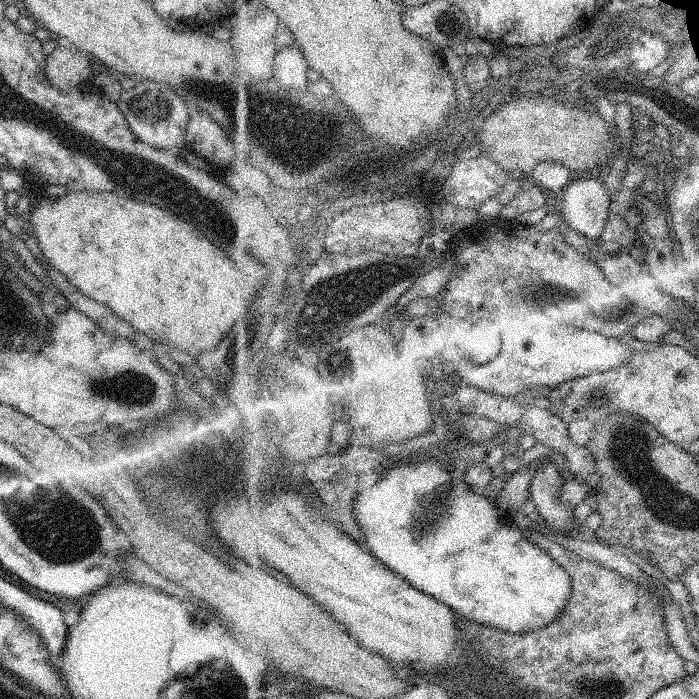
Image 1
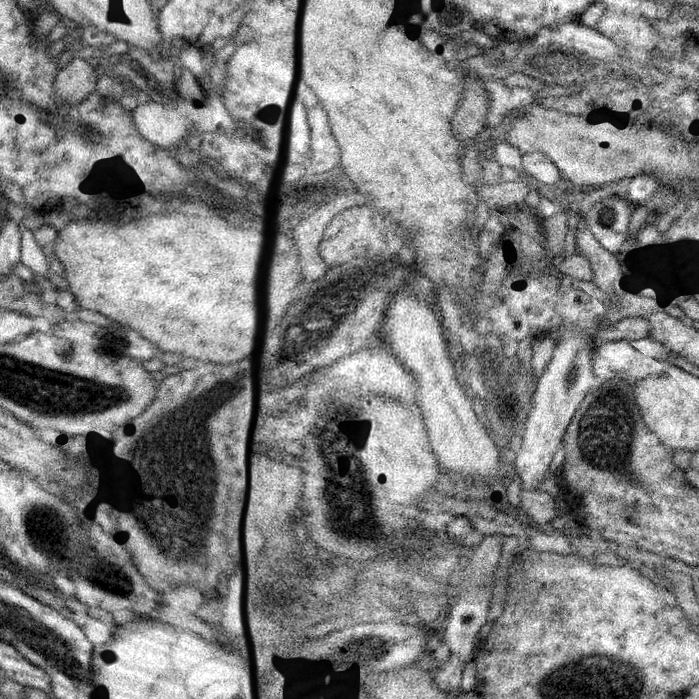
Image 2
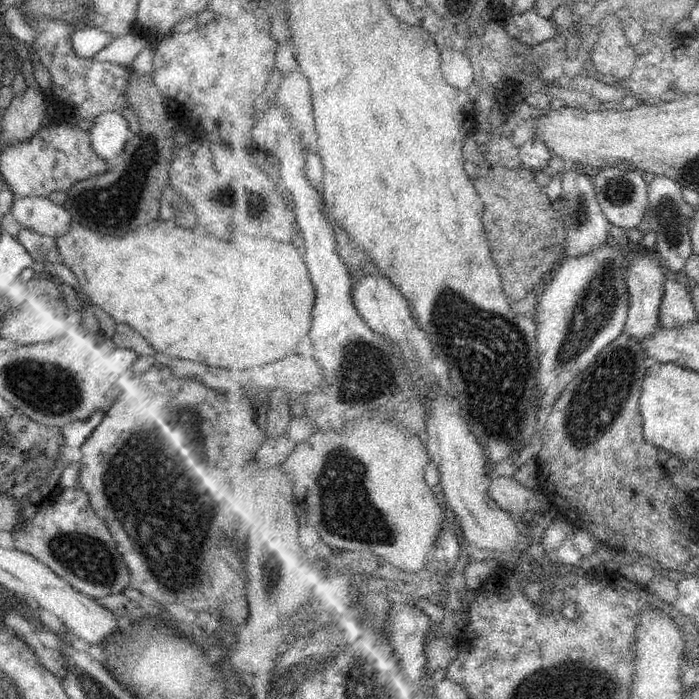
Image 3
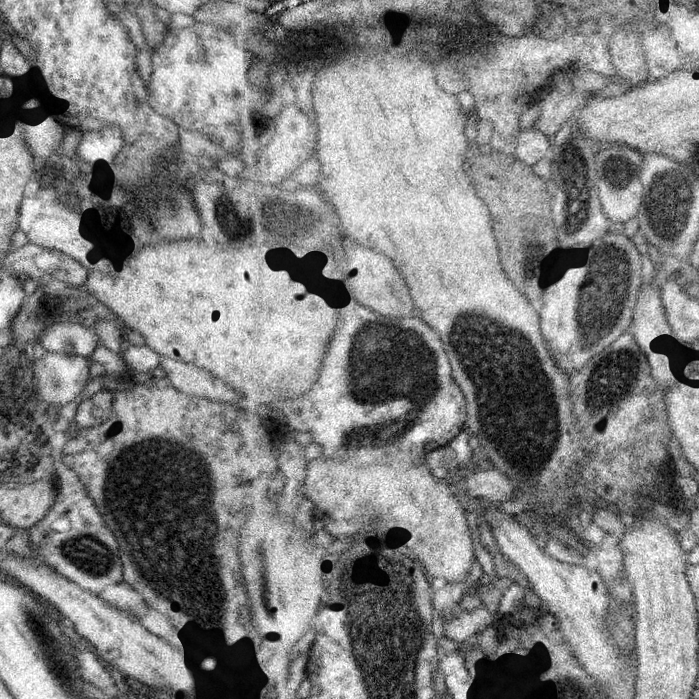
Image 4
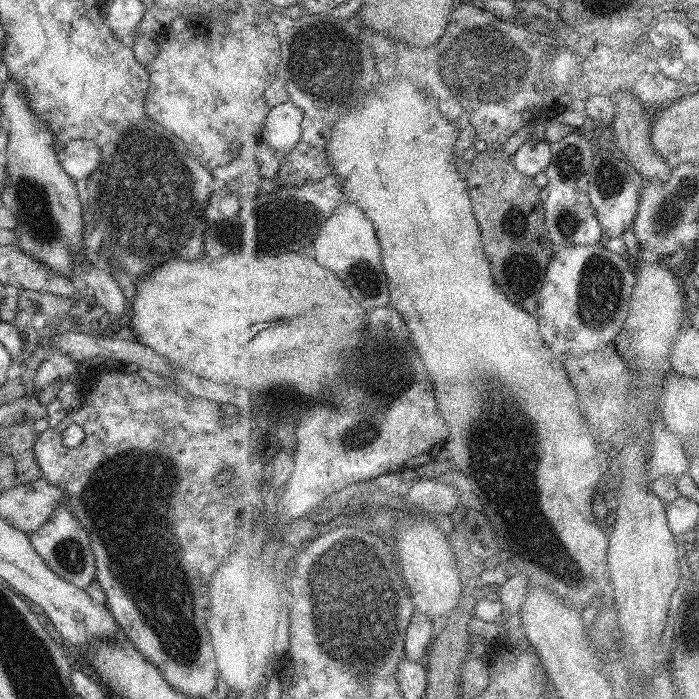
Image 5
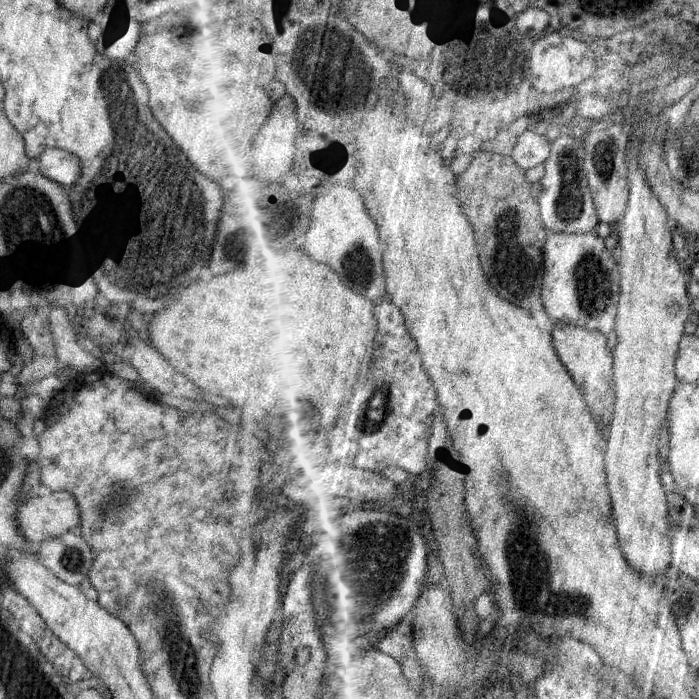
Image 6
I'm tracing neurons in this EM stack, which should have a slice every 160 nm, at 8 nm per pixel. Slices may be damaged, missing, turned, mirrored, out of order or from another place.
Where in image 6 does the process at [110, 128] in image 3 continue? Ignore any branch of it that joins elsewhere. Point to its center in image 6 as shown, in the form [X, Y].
[57, 165]

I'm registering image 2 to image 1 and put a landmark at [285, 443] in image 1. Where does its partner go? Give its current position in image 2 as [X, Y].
[256, 454]

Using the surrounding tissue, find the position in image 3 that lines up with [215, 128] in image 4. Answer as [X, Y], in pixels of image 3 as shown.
[205, 126]

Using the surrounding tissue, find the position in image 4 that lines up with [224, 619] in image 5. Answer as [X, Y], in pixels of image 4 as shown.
[255, 616]

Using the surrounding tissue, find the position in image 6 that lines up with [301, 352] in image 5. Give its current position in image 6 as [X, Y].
[297, 348]

